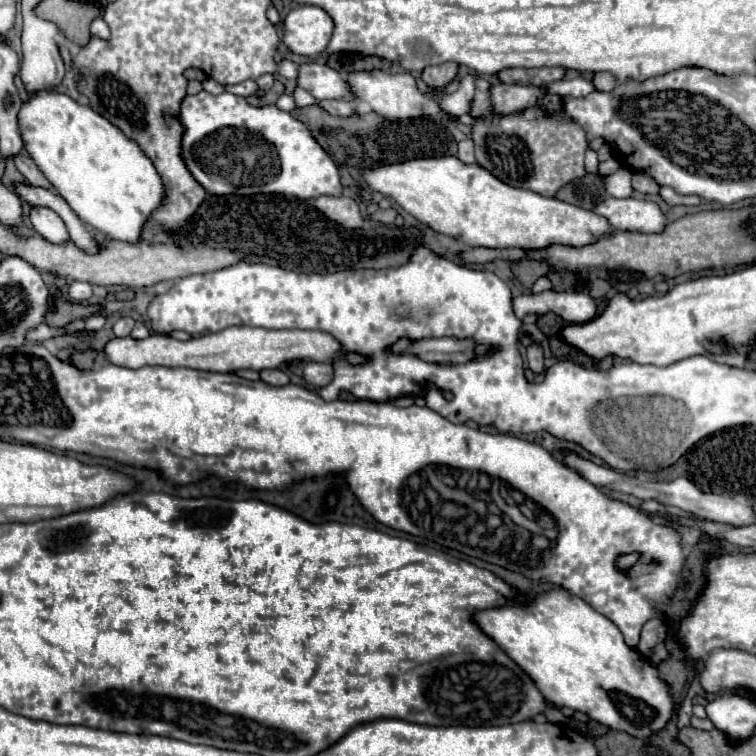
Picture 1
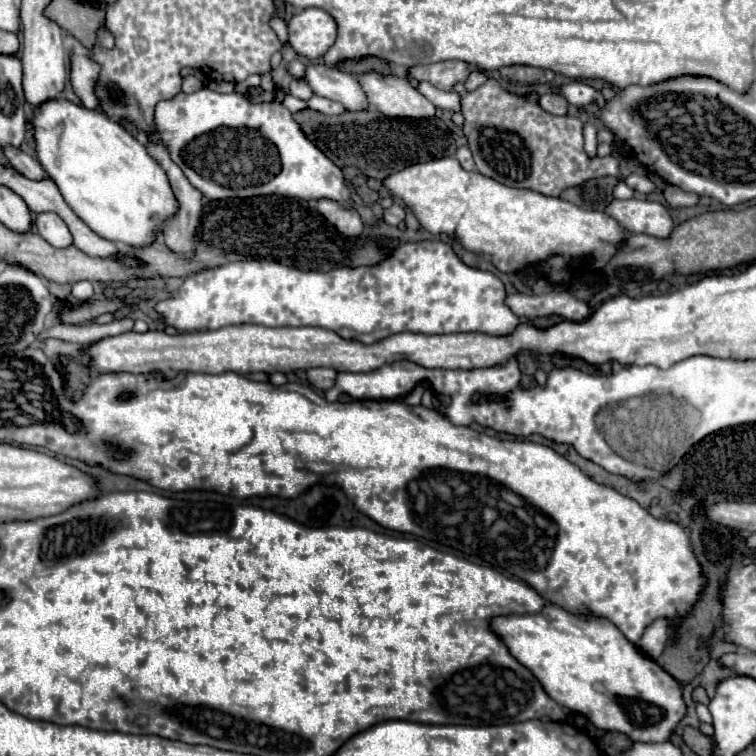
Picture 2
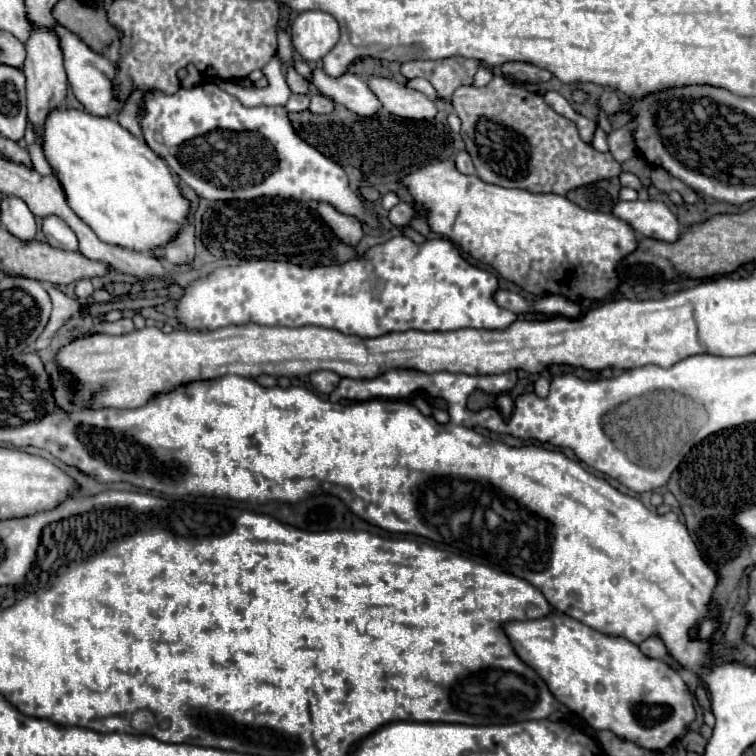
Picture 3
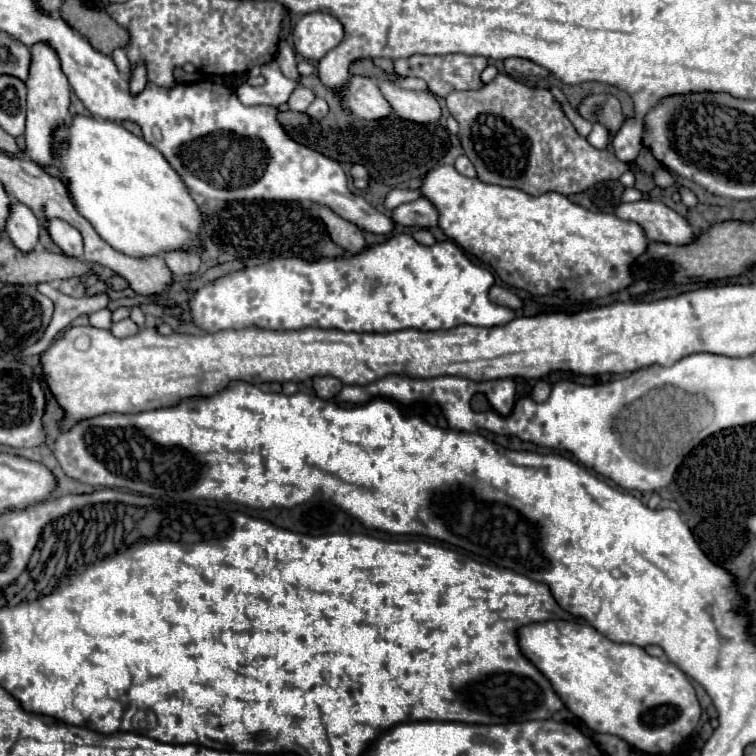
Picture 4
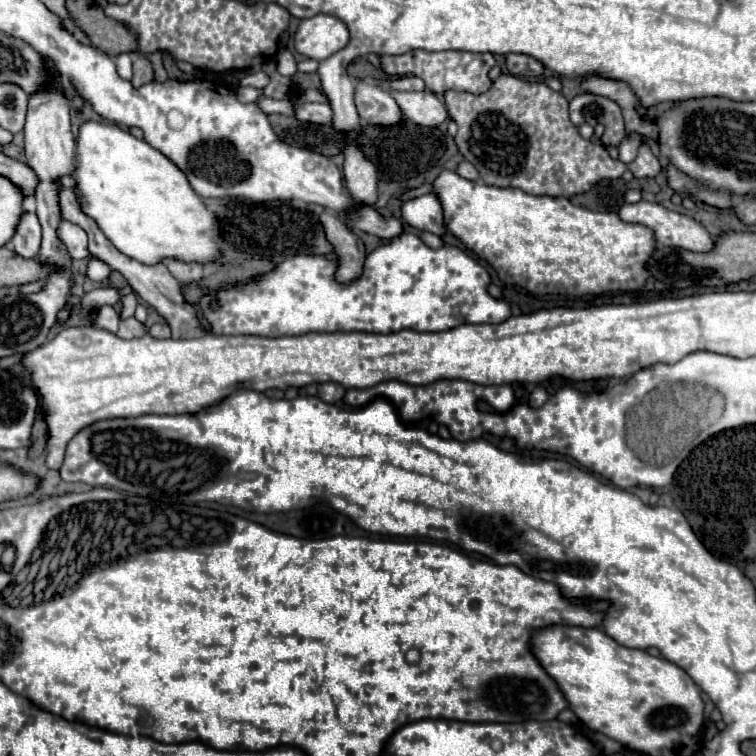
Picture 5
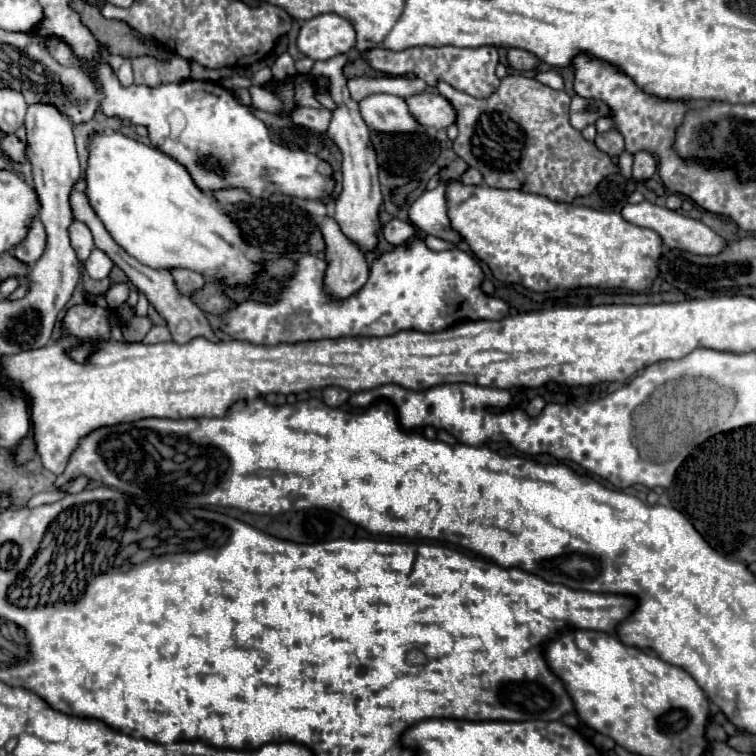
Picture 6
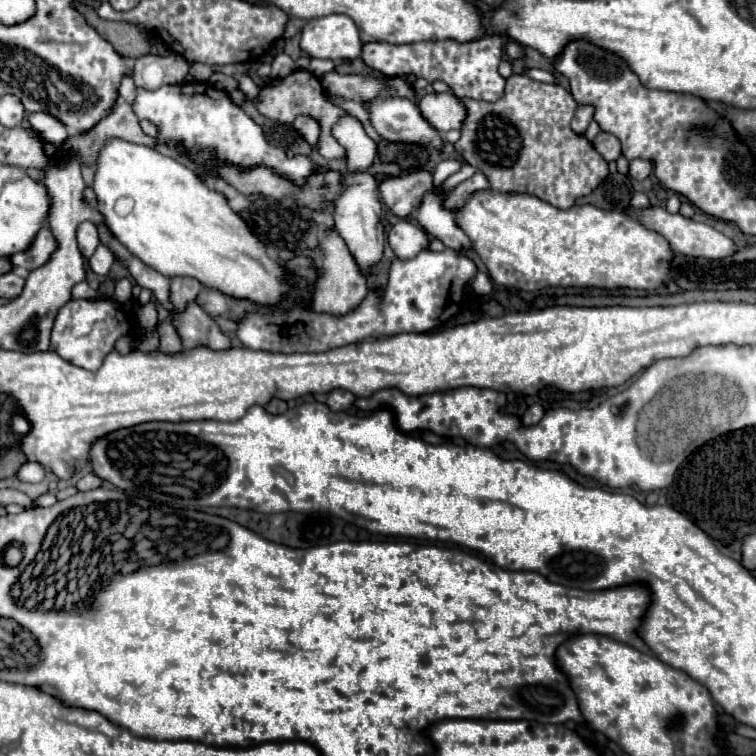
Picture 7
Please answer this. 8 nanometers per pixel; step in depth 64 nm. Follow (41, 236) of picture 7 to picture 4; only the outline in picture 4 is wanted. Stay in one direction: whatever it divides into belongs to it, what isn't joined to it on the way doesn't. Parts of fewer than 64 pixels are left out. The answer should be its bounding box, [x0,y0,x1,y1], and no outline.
[6,202,40,252]

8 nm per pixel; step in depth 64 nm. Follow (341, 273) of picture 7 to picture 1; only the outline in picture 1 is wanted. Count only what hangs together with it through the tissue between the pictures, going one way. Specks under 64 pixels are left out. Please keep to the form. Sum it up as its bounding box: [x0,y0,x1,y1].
[316,196,364,230]

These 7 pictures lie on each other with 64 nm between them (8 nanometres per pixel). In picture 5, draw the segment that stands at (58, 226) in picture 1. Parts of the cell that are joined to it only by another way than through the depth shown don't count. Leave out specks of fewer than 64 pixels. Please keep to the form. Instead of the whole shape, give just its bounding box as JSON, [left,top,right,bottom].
[58,220,90,260]

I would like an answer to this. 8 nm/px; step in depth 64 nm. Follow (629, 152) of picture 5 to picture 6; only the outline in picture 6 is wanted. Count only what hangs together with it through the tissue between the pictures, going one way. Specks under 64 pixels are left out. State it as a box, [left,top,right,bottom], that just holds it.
[618,152,632,178]

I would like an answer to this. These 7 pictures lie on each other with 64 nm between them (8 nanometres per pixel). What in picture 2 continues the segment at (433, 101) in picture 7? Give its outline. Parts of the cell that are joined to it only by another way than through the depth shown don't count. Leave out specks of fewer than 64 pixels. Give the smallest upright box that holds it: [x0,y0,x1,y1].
[358,72,436,118]

